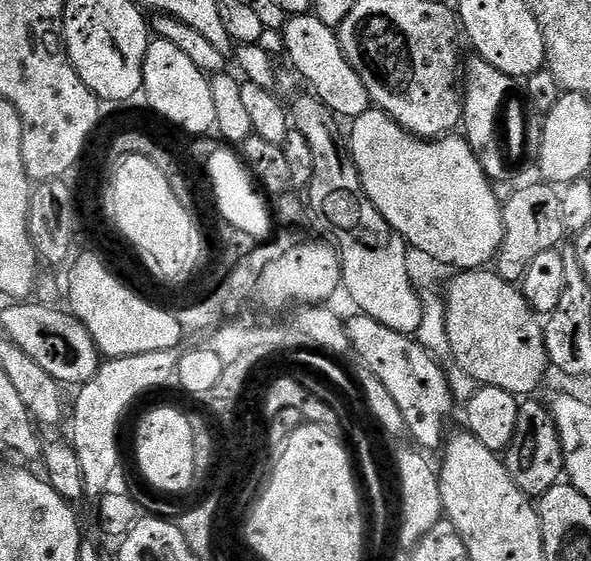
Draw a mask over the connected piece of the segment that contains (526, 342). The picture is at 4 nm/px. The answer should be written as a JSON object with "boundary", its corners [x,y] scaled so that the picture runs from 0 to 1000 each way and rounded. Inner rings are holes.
{"boundary":[[[826,478],[795,480],[780,483],[772,488],[773,496],[760,508],[760,524],[751,524],[753,560],[756,561],[756,604],[763,611],[763,636],[772,652],[783,661],[790,661],[790,668],[797,668],[797,676],[804,676],[809,688],[829,686],[831,690],[844,690],[851,697],[870,704],[902,704],[909,692],[922,679],[922,663],[931,663],[932,649],[929,645],[926,619],[922,617],[922,588],[919,572],[910,560],[904,558],[902,549],[892,540],[887,522],[866,501],[854,501],[839,483],[829,483]]]}

